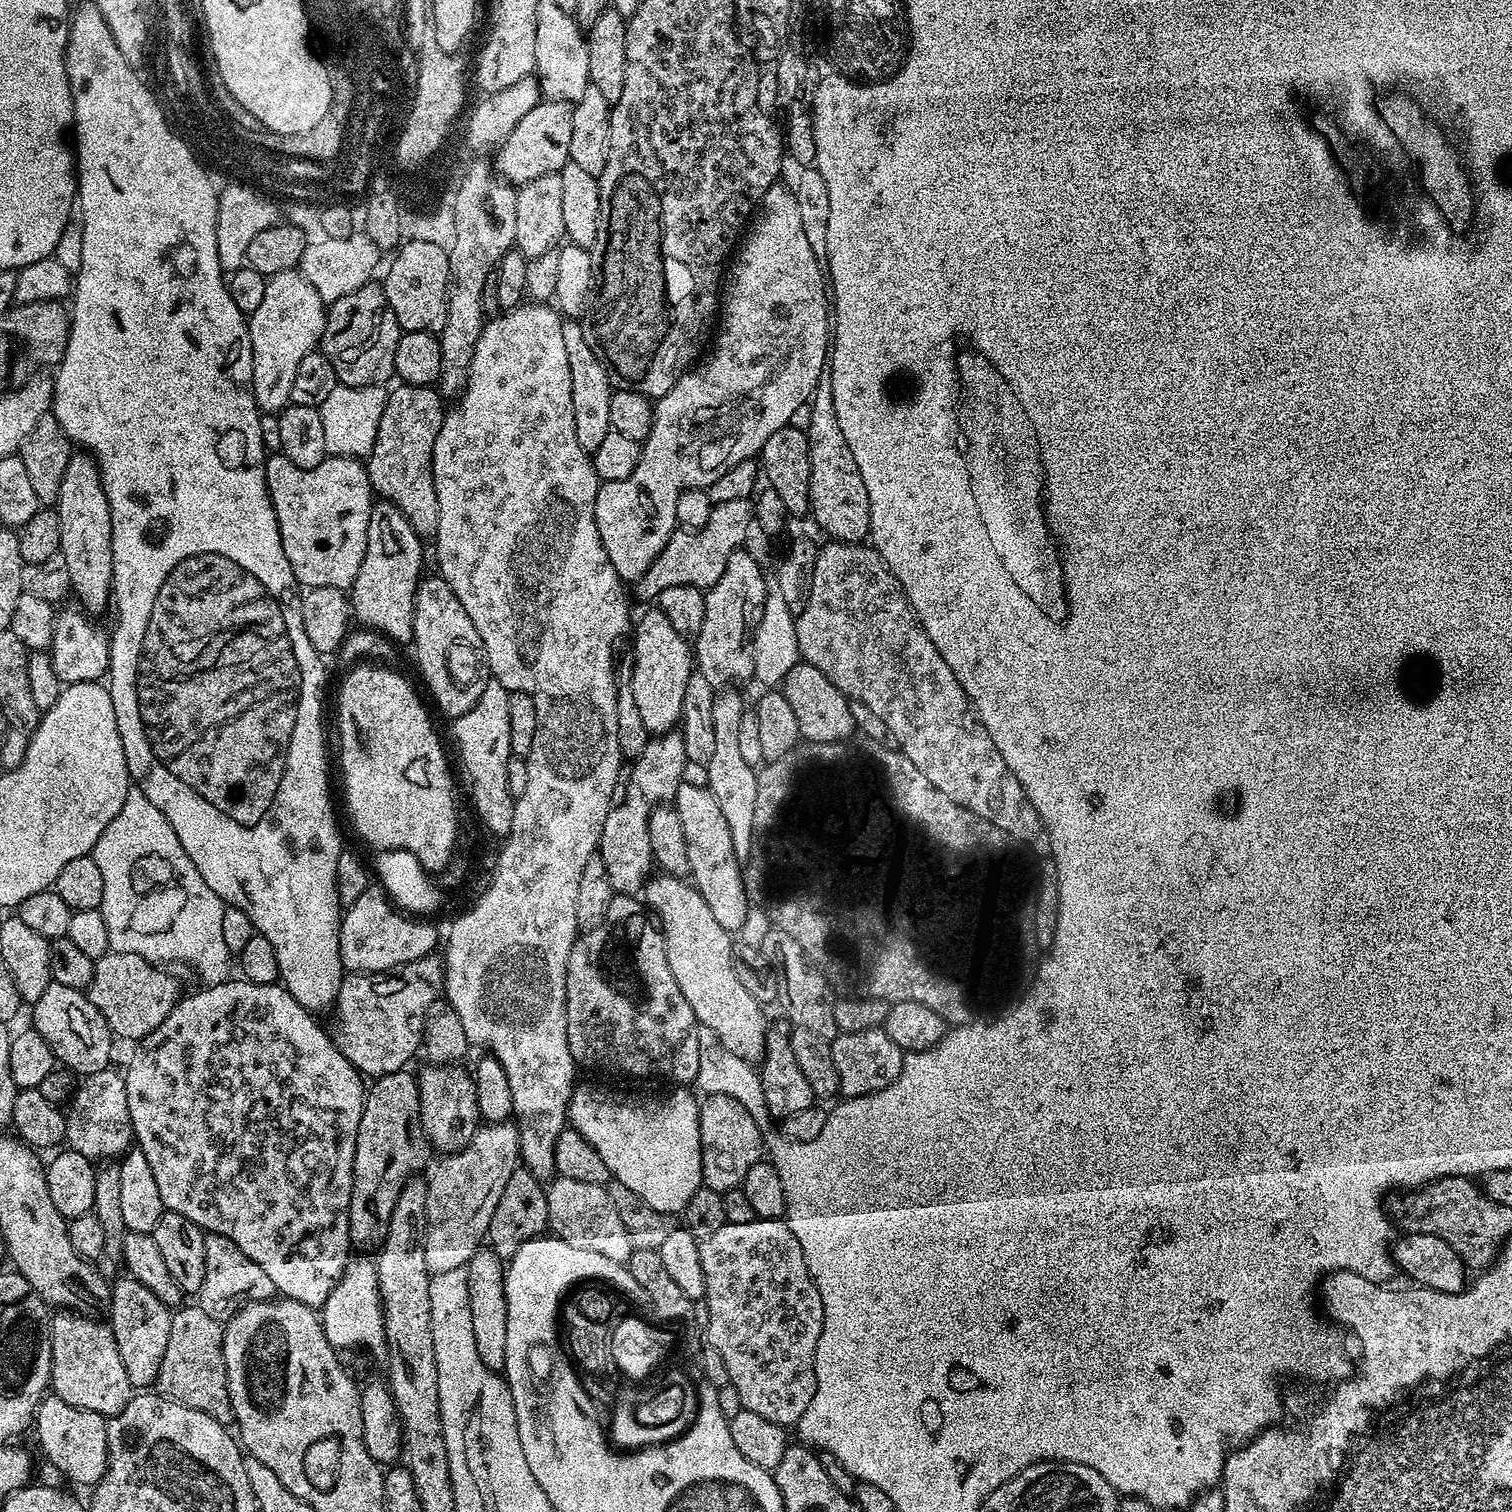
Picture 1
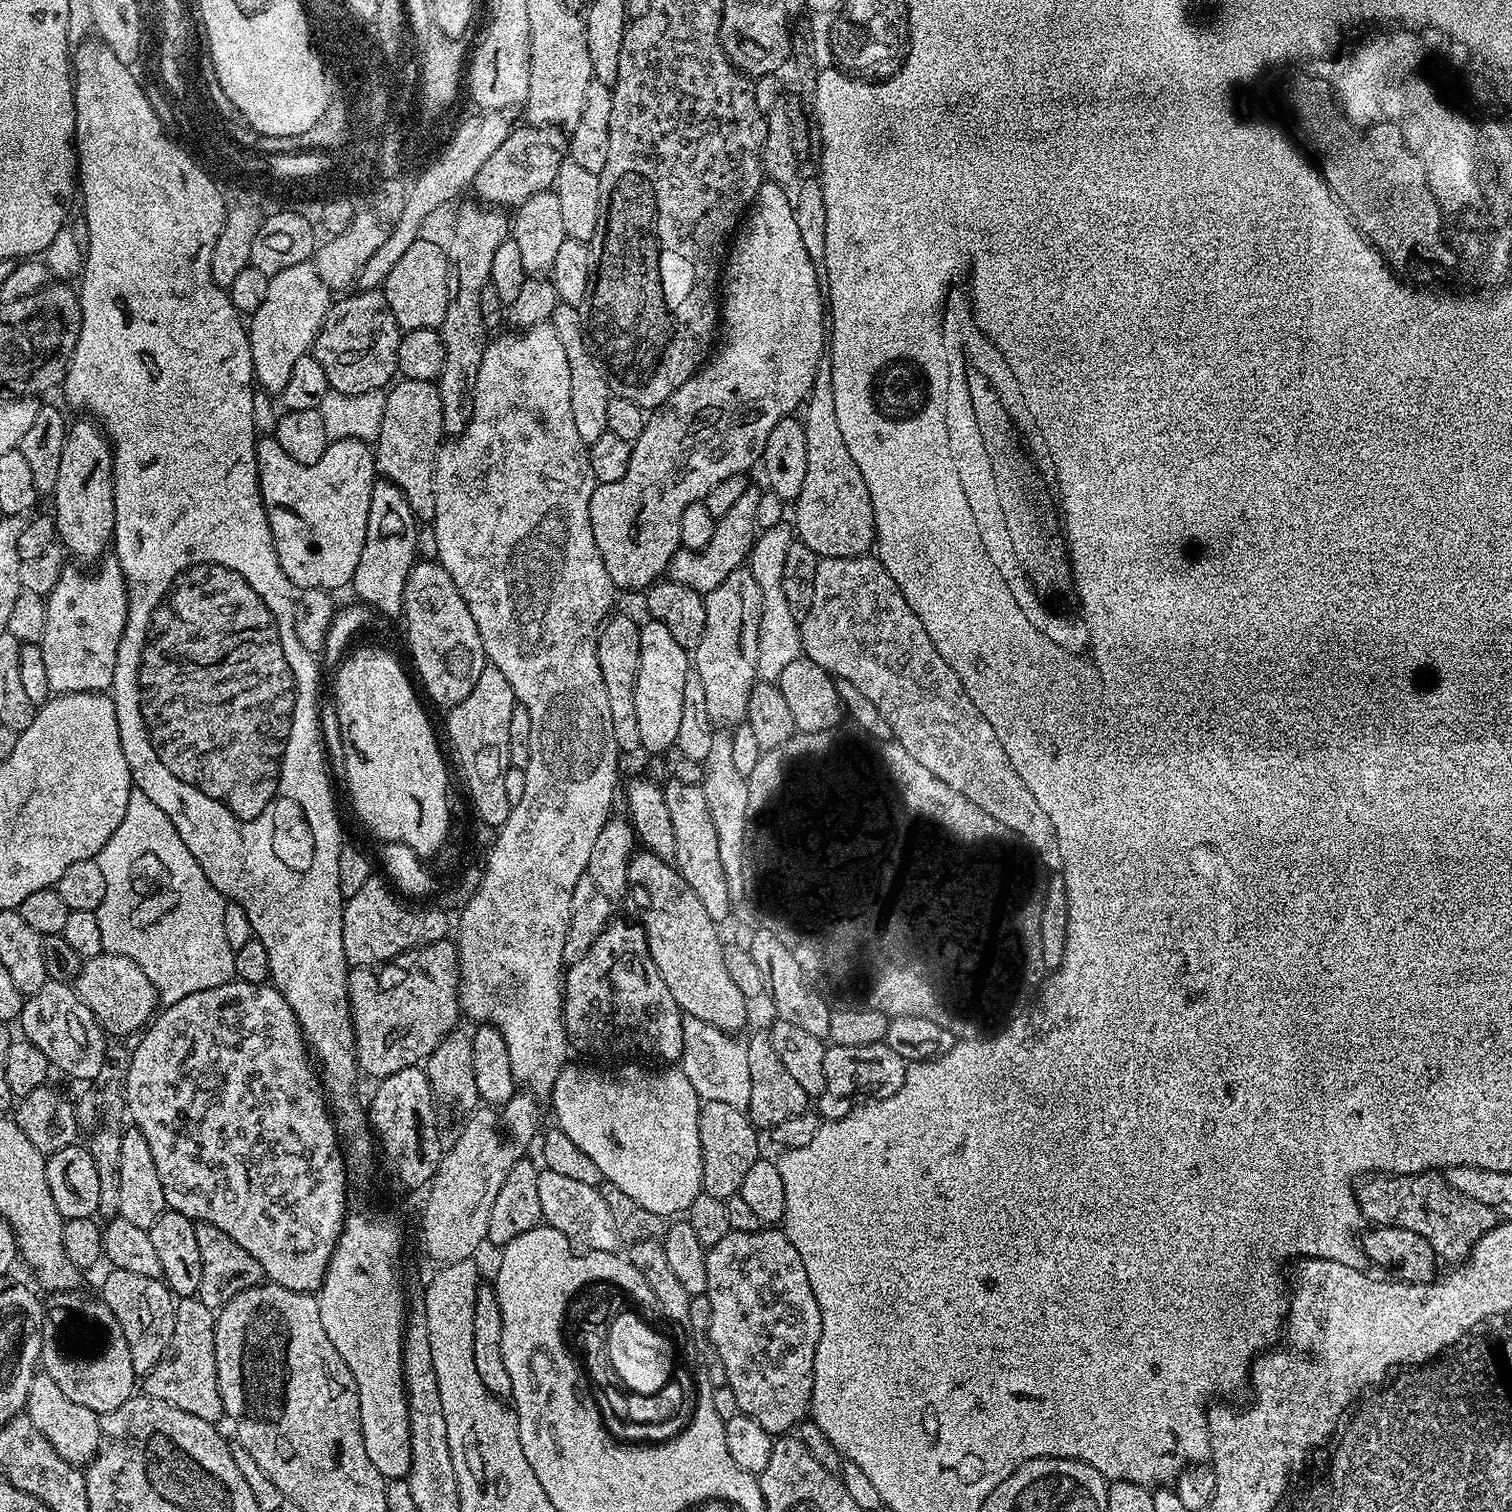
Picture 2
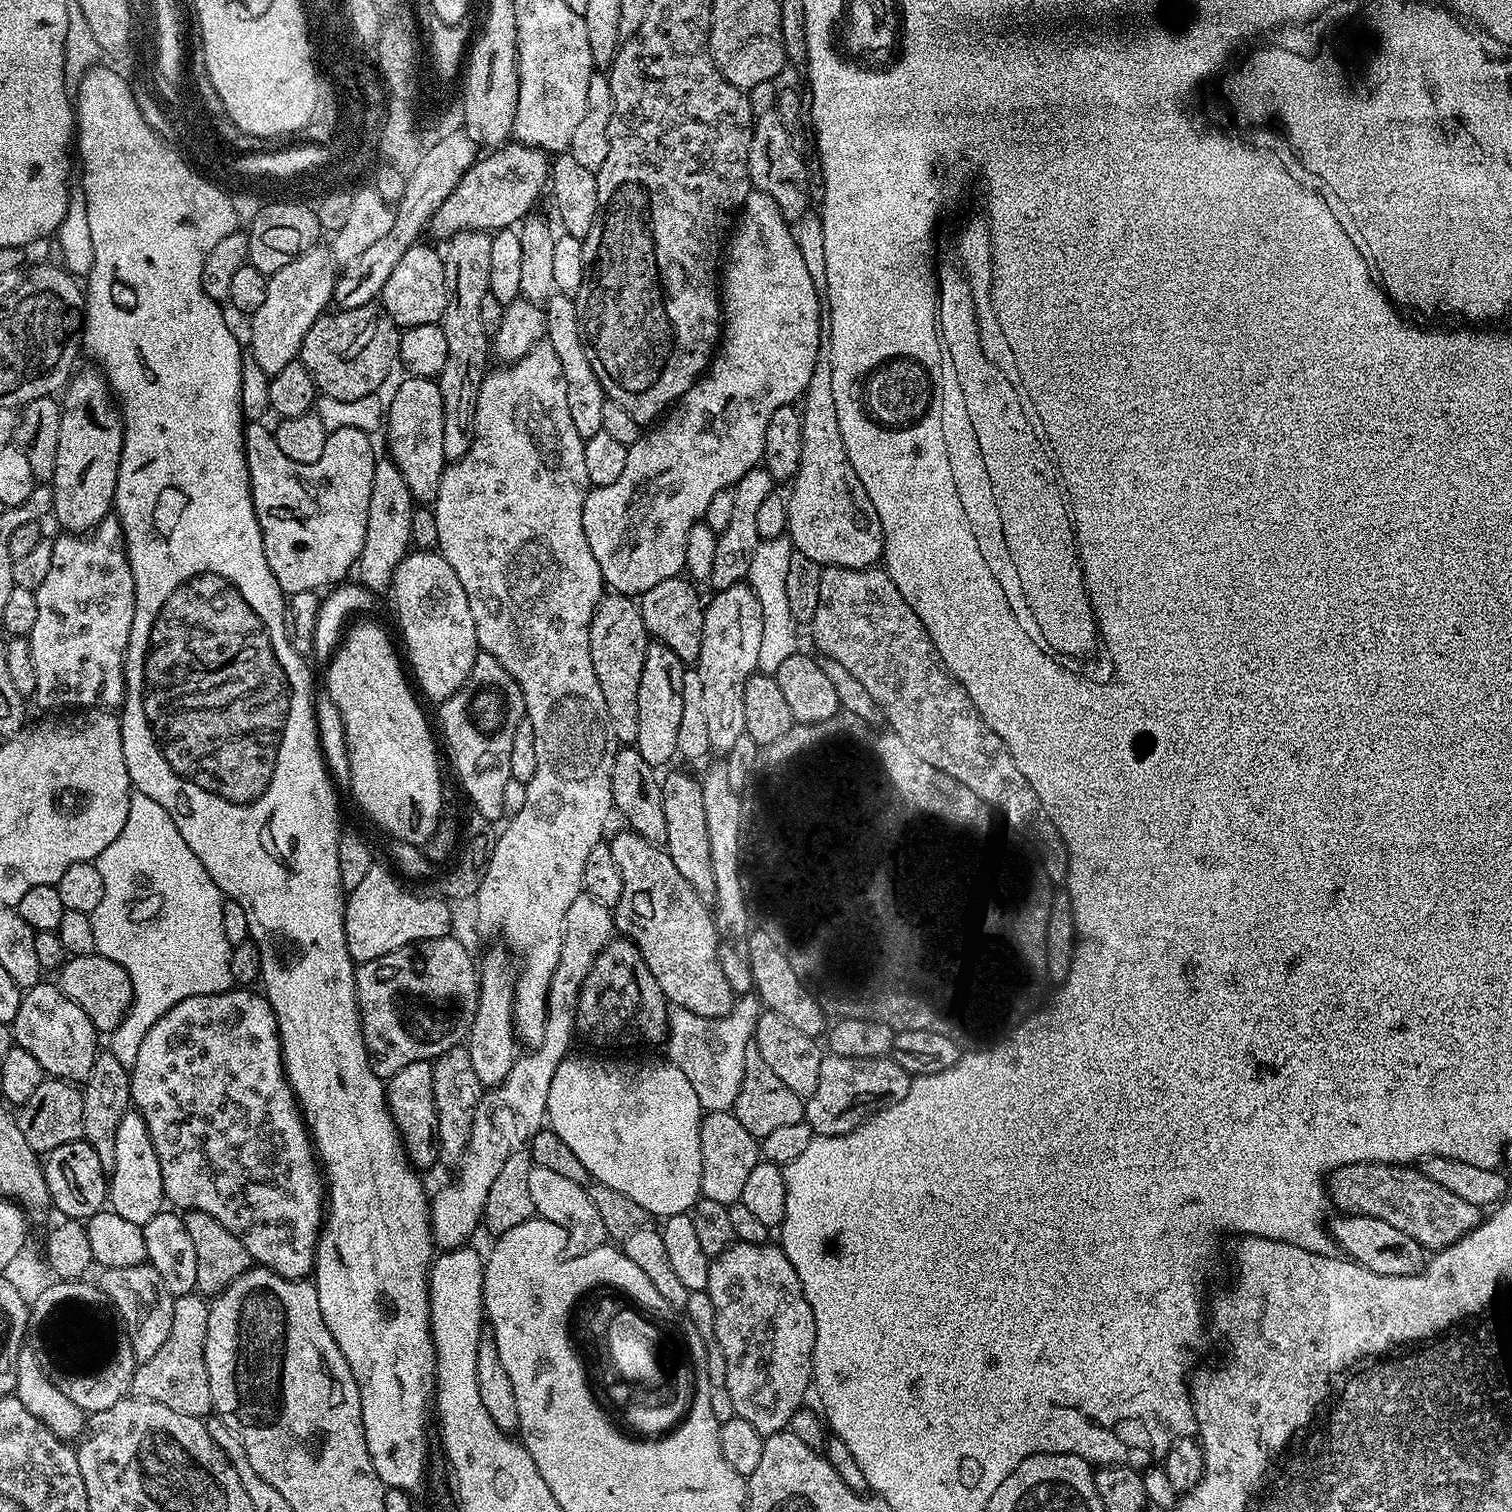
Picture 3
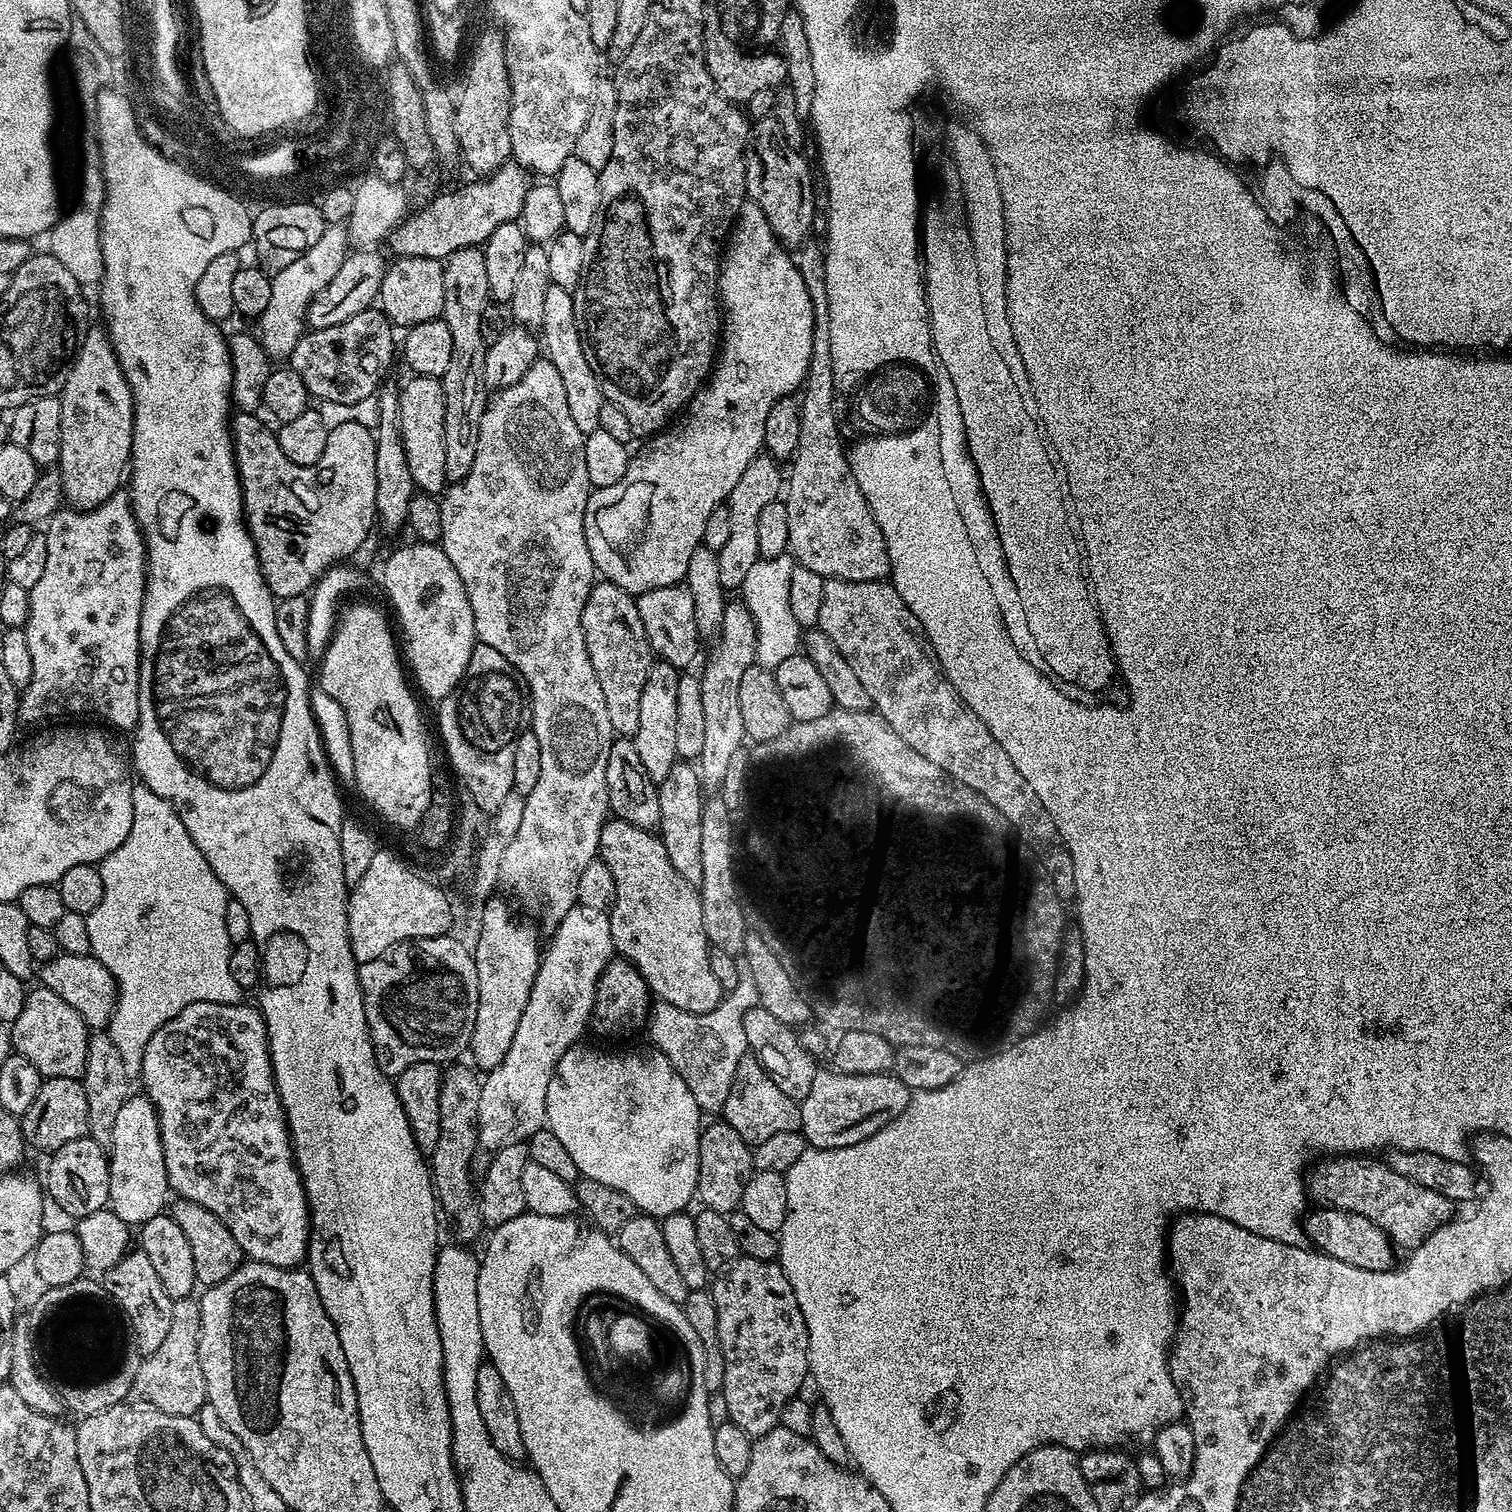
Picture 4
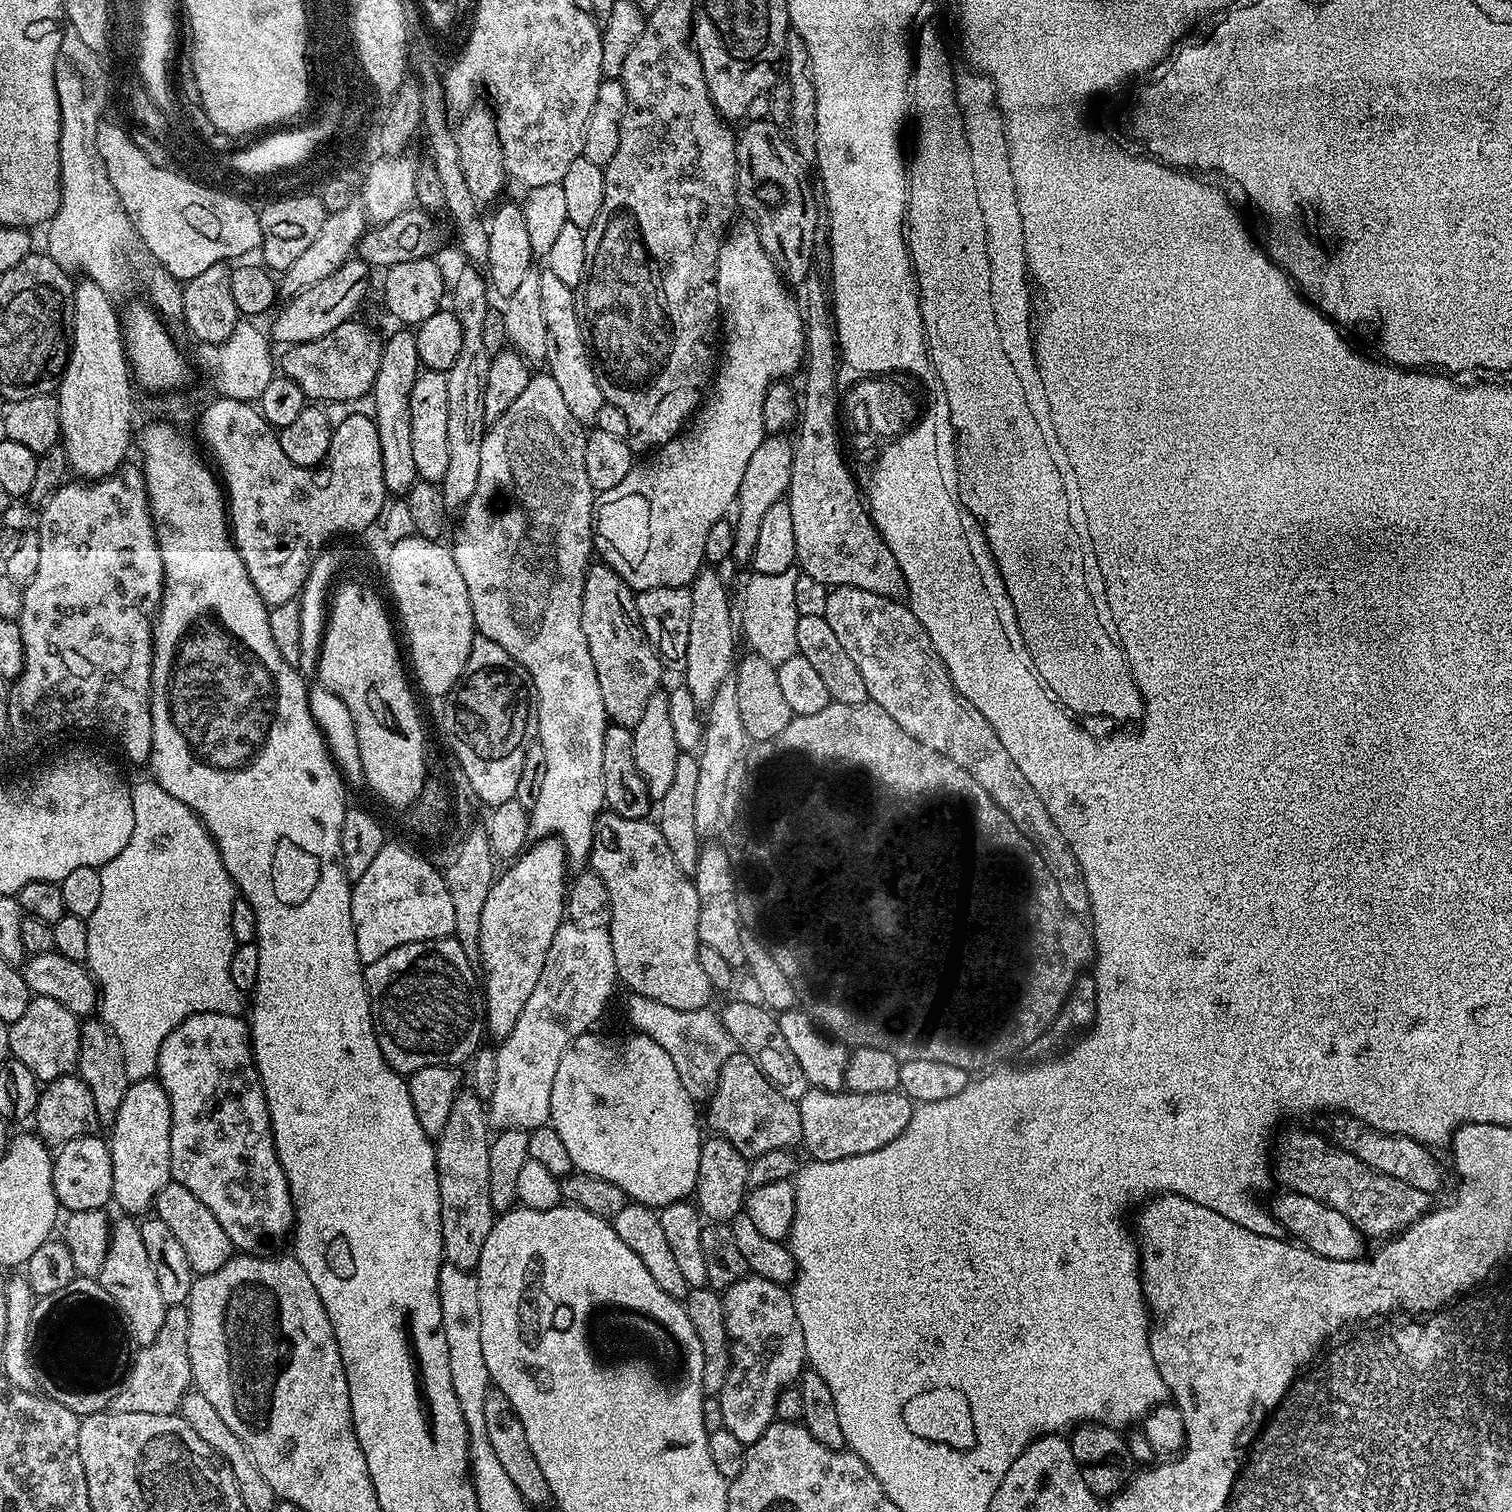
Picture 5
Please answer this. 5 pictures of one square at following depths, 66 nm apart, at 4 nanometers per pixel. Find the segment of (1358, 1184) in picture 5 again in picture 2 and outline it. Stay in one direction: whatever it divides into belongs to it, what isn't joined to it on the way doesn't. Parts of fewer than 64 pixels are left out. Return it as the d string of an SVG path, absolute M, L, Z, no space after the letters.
M1435 1171L1419 1172L1416 1176L1372 1174L1355 1189L1355 1194L1365 1221L1372 1220L1368 1222L1376 1226L1414 1230L1414 1234L1422 1234L1422 1238L1426 1238L1426 1242L1430 1242L1430 1246L1434 1246L1436 1255L1441 1261L1463 1262L1467 1260L1476 1243L1498 1223L1497 1209L1482 1206L1482 1202L1474 1202L1474 1198L1466 1198L1466 1194L1462 1194L1462 1190L1450 1186L1448 1180Z

